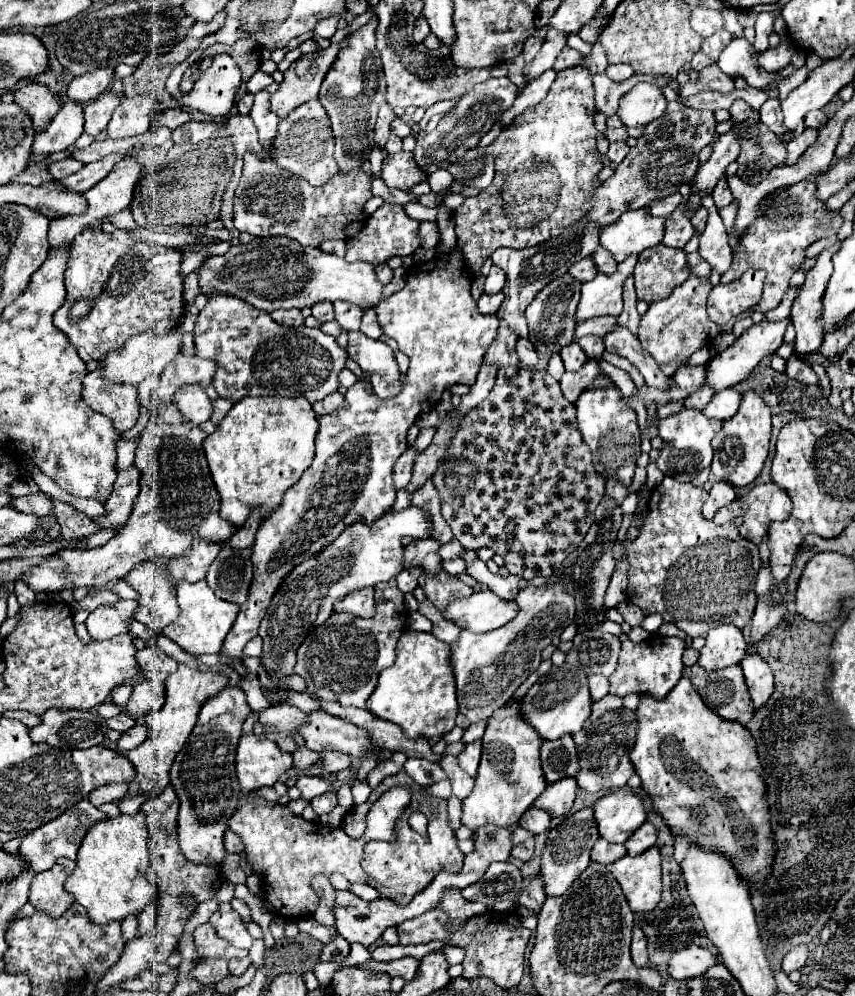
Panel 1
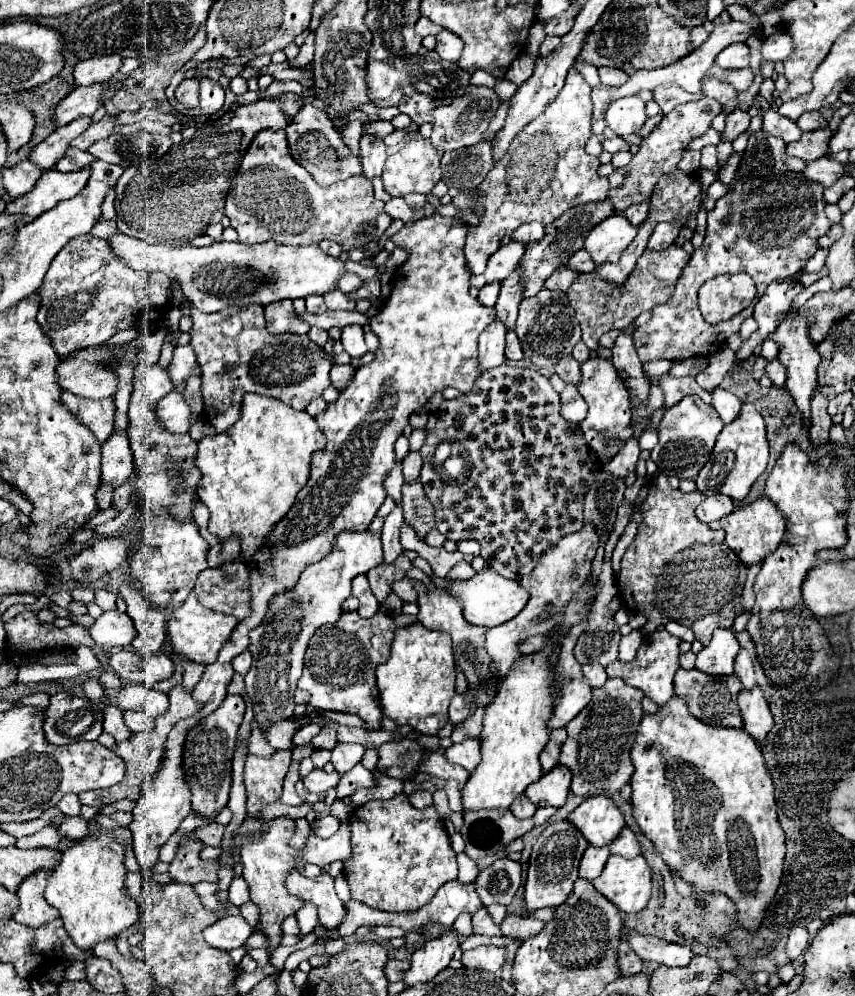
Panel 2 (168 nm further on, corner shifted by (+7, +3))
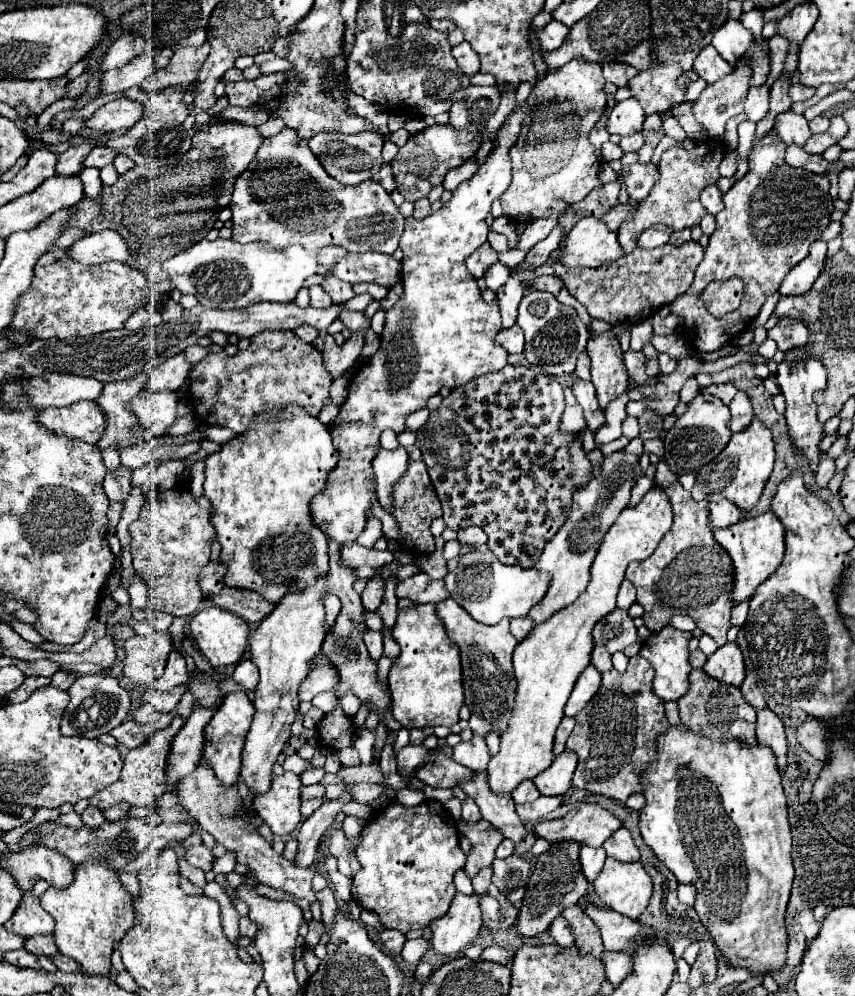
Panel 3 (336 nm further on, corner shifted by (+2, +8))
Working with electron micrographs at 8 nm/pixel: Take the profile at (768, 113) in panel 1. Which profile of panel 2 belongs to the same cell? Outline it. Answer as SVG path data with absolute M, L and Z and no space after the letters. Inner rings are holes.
M772 108L768 112L764 112L764 126L762 128L768 134L786 140L788 144L800 140L800 136L802 136L802 130L796 126L796 122L792 122L790 118L782 116L778 110L772 110Z

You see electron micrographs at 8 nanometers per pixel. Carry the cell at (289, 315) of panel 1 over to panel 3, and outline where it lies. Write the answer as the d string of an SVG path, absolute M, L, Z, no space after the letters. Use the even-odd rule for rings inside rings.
M301 325L301 327L295 329L295 335L297 335L301 341L305 341L305 343L313 343L313 341L317 339L319 331L313 329L313 327L309 327L309 325Z

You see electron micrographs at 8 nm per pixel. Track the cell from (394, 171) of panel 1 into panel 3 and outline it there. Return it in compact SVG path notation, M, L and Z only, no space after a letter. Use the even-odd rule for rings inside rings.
M431 125L409 137L409 141L399 149L397 157L391 161L395 183L405 197L405 201L415 201L427 195L435 185L443 183L447 169L461 165L465 157L473 157L481 145L481 135L475 133L453 133L451 125Z

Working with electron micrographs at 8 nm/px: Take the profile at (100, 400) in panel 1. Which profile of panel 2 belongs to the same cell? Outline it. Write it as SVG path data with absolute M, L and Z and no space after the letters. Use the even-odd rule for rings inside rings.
M62 392L62 404L84 426L88 426L88 430L92 430L92 434L96 436L98 442L104 442L114 432L116 406L114 406L112 398L106 398L106 400L82 398L82 400L78 400L70 392Z

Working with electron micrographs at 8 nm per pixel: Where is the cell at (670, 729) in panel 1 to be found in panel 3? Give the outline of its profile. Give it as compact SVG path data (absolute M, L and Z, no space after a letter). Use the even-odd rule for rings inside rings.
M683 723L671 725L665 733L657 735L657 761L653 761L643 773L641 773L641 795L645 797L645 807L639 811L639 829L643 835L643 841L655 851L655 855L661 859L661 863L677 877L679 883L693 883L697 885L697 901L695 911L699 913L701 923L709 929L713 941L717 943L717 949L729 959L731 965L747 967L755 975L763 975L769 969L779 969L785 963L785 943L787 943L787 931L785 931L785 905L789 901L789 891L793 883L793 863L791 863L791 829L787 821L787 803L781 787L781 773L775 763L773 751L765 745L747 745L739 739L729 741L713 741L705 737L703 733L697 733L693 729L687 729Z

